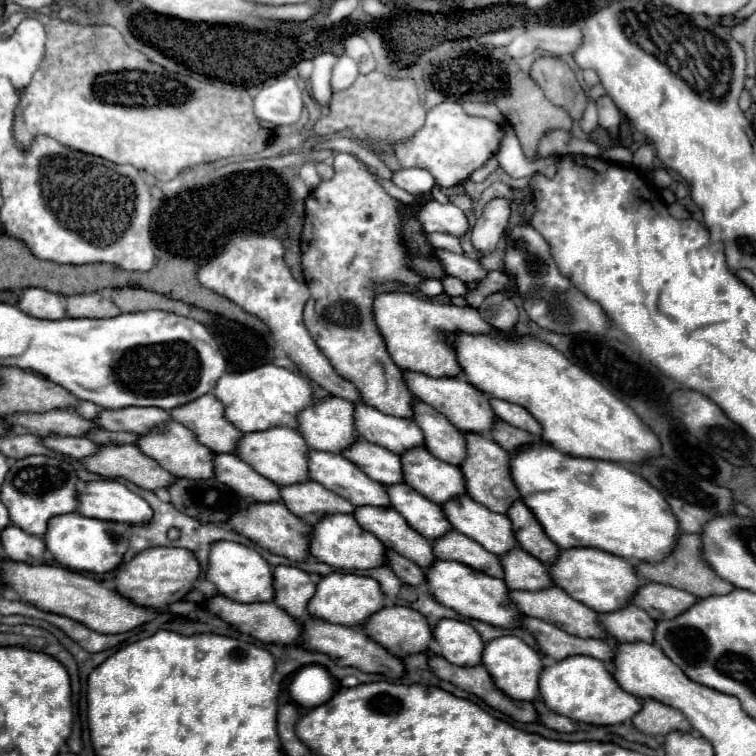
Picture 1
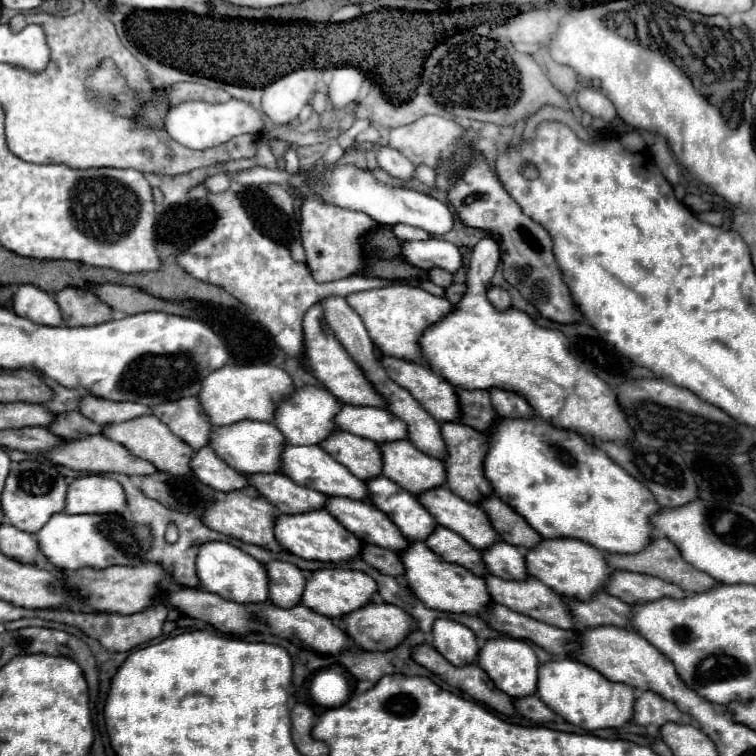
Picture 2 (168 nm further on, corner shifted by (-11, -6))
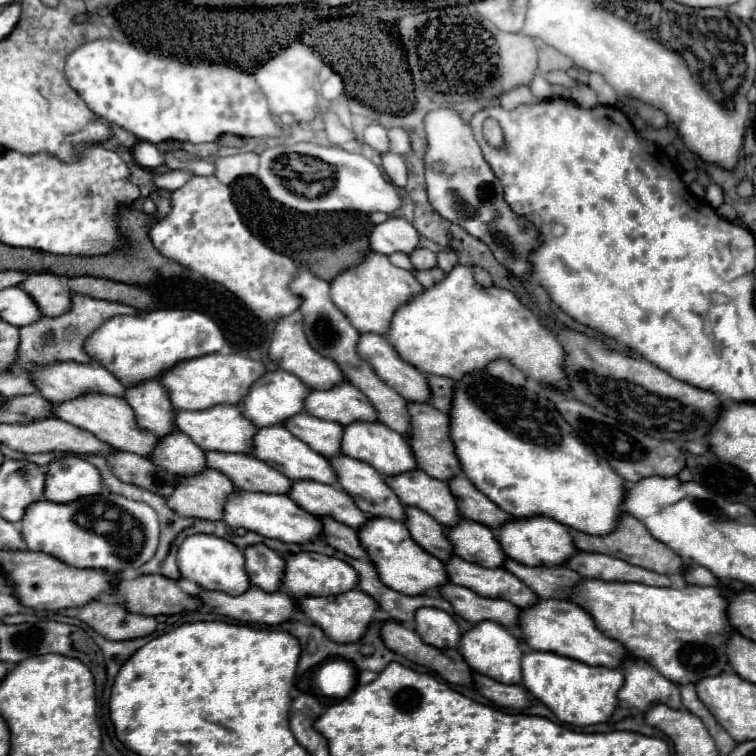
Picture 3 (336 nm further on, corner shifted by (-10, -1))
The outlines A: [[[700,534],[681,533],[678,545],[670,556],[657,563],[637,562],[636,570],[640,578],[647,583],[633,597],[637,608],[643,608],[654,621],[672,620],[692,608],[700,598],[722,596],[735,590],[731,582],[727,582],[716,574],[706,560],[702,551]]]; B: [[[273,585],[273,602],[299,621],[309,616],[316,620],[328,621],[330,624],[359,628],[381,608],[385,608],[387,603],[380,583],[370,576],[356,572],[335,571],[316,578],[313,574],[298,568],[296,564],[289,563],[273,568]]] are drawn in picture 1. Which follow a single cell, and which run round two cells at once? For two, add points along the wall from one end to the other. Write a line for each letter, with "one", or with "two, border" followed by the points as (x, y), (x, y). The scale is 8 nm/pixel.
A: two, border (647, 582), (655, 581), (672, 585), (689, 591), (698, 599)
B: two, border (318, 578), (315, 591), (307, 603), (307, 615)

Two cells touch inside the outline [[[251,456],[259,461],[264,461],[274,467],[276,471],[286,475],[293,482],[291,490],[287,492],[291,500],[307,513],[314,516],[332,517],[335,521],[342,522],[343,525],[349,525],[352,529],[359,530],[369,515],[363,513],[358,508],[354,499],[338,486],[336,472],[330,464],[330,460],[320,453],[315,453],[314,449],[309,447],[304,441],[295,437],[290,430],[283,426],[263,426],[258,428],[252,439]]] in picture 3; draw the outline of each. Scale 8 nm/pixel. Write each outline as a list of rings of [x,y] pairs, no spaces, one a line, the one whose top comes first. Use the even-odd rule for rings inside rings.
[[[263,426],[258,428],[252,439],[251,456],[274,467],[276,471],[286,475],[291,481],[317,481],[326,485],[337,484],[338,476],[330,464],[330,460],[320,453],[315,453],[304,441],[295,437],[283,426]]]
[[[309,480],[293,481],[287,496],[305,512],[319,518],[332,517],[352,529],[359,530],[369,518],[338,484],[326,485]]]

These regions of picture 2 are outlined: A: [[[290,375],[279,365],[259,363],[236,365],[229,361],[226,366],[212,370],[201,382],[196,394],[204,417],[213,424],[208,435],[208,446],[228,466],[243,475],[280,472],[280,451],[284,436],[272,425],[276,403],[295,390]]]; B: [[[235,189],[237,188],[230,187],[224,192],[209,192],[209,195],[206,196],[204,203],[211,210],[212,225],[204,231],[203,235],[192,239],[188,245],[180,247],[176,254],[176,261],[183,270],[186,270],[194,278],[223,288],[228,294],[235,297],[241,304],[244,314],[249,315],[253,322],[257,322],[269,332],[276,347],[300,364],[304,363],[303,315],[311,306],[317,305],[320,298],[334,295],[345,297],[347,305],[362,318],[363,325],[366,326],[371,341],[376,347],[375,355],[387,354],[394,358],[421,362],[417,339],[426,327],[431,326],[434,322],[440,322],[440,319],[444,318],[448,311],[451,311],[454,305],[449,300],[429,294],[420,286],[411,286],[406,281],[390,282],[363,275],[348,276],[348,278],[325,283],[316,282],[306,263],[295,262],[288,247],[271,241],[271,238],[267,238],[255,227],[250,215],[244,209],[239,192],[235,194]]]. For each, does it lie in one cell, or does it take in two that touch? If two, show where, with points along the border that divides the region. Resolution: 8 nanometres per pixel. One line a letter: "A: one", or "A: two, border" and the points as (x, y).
A: two, border (271, 422), (243, 418), (214, 427)
B: two, border (390, 282), (382, 286), (349, 293), (345, 297)

